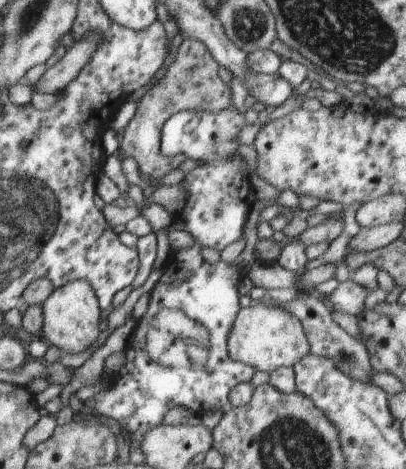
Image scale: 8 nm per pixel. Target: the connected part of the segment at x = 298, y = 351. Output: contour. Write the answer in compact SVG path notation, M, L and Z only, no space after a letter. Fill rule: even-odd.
M267 297L243 307L228 340L230 355L257 370L272 373L281 367L294 367L310 353L308 333L304 324L283 305L277 306Z

